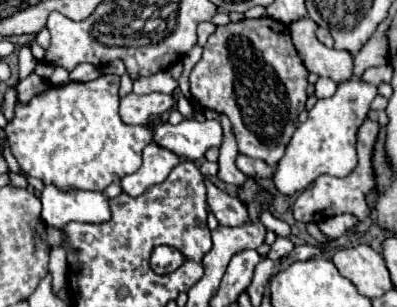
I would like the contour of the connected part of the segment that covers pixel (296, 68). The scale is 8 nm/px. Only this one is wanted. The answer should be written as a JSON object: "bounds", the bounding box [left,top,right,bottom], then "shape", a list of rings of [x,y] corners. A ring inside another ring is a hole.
{"bounds":[191,18,307,166],"shape":[[[245,18],[217,26],[203,46],[203,58],[191,70],[191,94],[209,110],[225,114],[233,124],[239,154],[277,166],[297,130],[297,116],[305,110],[307,68],[301,62],[289,28],[265,18]]]}

